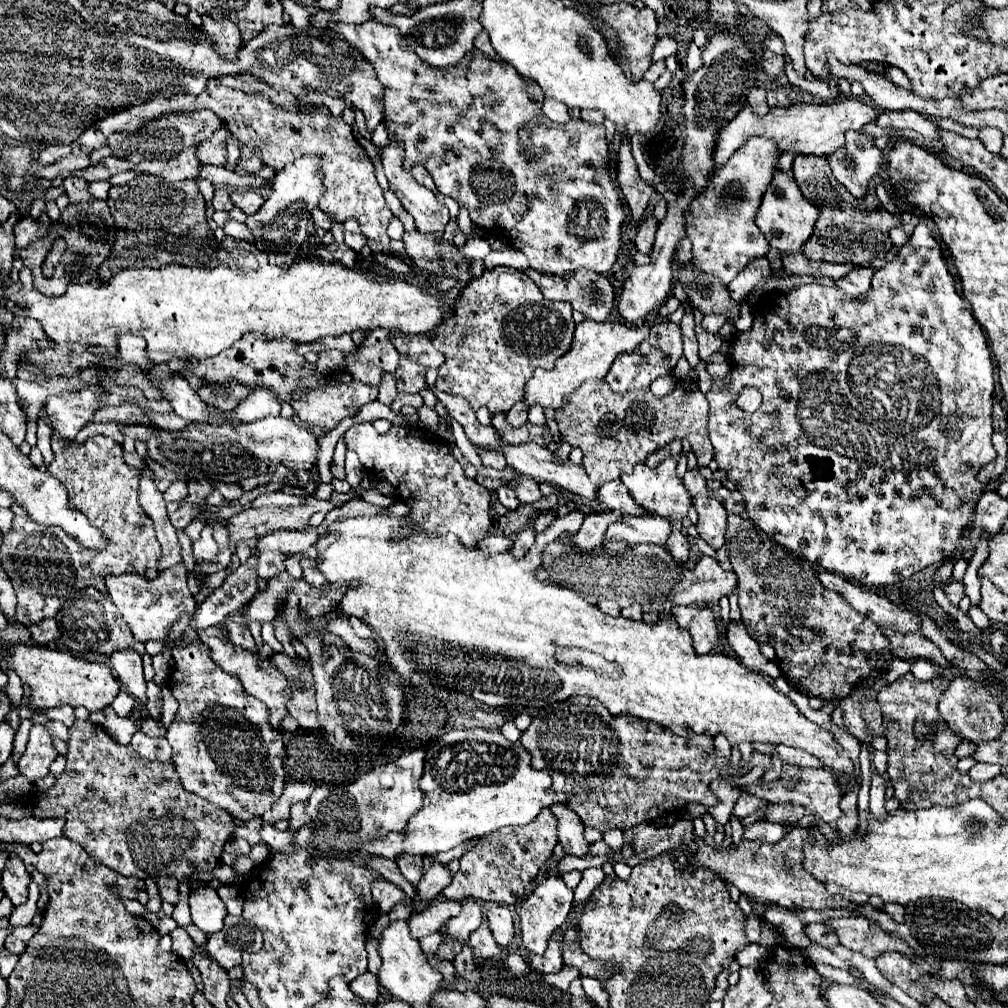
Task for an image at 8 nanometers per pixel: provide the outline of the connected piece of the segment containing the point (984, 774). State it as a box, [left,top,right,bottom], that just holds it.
[970,762,1002,782]

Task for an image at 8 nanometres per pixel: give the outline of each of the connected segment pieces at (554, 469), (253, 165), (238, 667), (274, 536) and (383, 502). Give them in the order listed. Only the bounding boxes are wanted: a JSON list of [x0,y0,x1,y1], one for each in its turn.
[[504,444,598,502],[234,152,264,174],[198,626,288,730],[256,526,324,554],[362,490,399,508]]

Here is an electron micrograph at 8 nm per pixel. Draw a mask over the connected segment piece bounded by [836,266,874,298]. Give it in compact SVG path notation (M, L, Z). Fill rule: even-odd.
M868 266L868 268L858 268L854 272L850 272L846 278L842 280L836 280L836 284L852 298L860 298L868 292L870 288L870 280L872 280L872 274L874 270Z

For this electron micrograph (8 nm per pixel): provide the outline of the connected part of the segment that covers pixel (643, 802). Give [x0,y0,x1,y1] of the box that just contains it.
[520,696,742,832]

